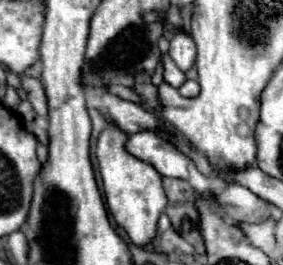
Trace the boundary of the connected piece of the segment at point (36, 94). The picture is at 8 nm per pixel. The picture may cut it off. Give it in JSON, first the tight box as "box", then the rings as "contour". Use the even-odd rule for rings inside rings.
{"box":[22,76,48,118],"contour":[[[22,76],[22,88],[28,92],[28,100],[34,108],[34,112],[42,118],[48,118],[48,100],[44,96],[44,86],[36,78]]]}

